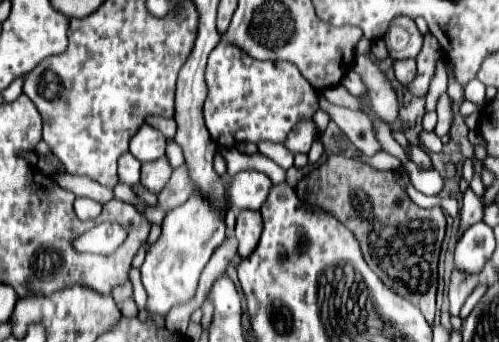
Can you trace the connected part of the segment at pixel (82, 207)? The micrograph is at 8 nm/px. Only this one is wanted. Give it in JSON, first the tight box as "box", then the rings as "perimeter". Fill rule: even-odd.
{"box":[74,198,102,220],"perimeter":[[[76,198],[74,200],[74,210],[76,210],[76,216],[80,220],[92,220],[100,214],[102,206],[90,198]]]}

